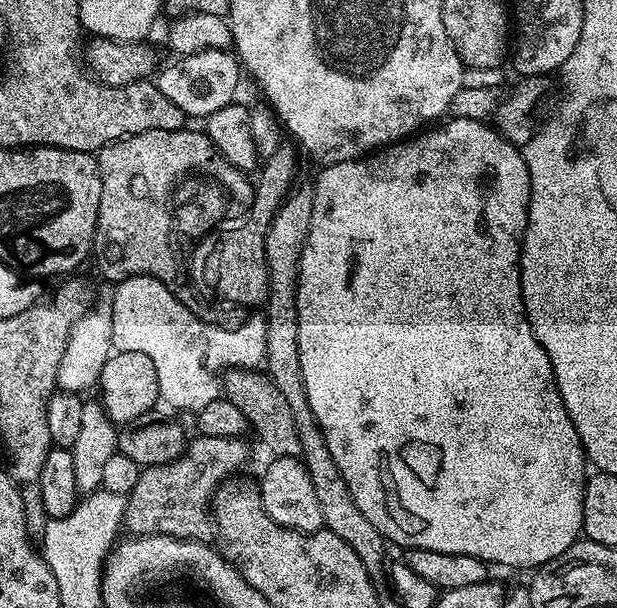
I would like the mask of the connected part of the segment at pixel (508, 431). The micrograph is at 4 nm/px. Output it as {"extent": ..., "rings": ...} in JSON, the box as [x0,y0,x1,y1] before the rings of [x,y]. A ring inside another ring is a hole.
{"extent":[296,118,586,569],"rings":[[[449,118],[445,127],[433,126],[433,131],[425,130],[415,137],[409,137],[399,143],[391,144],[375,153],[369,153],[359,159],[329,163],[317,177],[312,187],[313,215],[309,227],[308,240],[300,263],[300,284],[296,290],[296,308],[298,309],[297,341],[298,355],[301,358],[302,381],[305,382],[306,397],[309,398],[310,409],[317,419],[322,433],[325,434],[326,445],[334,459],[355,505],[362,511],[367,521],[384,535],[389,544],[397,543],[400,549],[417,547],[418,549],[434,549],[438,553],[462,553],[466,557],[478,557],[482,562],[500,567],[529,567],[535,569],[548,563],[554,557],[566,553],[570,545],[581,538],[584,530],[582,517],[582,501],[586,482],[586,456],[584,446],[580,443],[578,429],[574,429],[574,421],[570,421],[570,413],[566,413],[566,405],[562,405],[562,397],[556,388],[556,378],[550,365],[550,357],[546,357],[546,349],[534,337],[528,314],[524,312],[524,298],[520,288],[520,244],[524,241],[524,230],[528,224],[528,206],[530,205],[530,173],[524,160],[521,148],[514,146],[505,139],[495,126],[479,119]]]}

